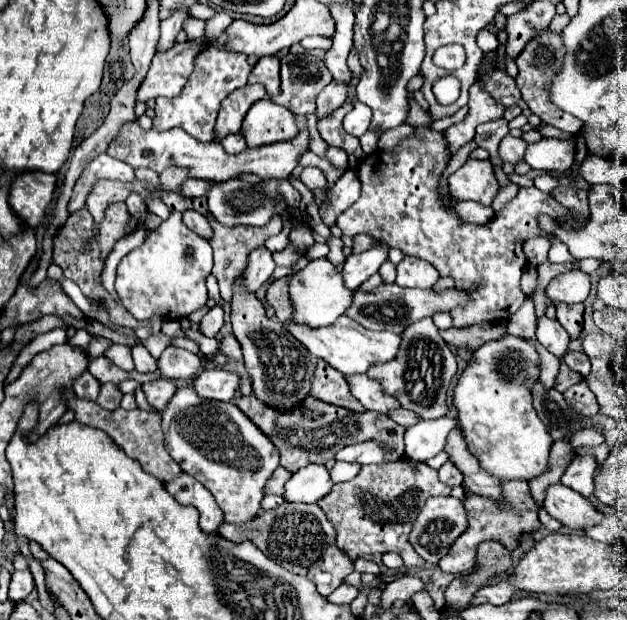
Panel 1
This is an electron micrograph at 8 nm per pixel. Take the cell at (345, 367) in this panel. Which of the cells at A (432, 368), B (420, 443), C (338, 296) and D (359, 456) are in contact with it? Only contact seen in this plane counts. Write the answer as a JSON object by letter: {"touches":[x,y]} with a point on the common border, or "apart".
{"A":{"touches":[387,362]},"B":"apart","C":{"touches":[318,327]},"D":"apart"}

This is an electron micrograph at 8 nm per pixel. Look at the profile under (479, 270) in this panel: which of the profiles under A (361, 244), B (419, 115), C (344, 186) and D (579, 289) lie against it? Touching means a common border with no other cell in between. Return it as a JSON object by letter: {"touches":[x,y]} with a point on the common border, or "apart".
{"A":{"touches":[367,235]},"B":{"touches":[421,124]},"C":{"touches":[357,200]},"D":"apart"}

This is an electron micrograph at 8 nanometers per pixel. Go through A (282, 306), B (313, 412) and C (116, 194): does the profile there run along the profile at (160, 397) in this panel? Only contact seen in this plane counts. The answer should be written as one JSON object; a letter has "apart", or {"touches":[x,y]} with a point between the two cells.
{"A":"apart","B":"apart","C":"apart"}

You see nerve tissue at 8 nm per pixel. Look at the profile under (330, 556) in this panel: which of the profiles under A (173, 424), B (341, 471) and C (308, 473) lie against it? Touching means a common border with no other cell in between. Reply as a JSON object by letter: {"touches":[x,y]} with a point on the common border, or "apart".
{"A":{"touches":[244,521]},"B":"apart","C":{"touches":[300,502]}}

